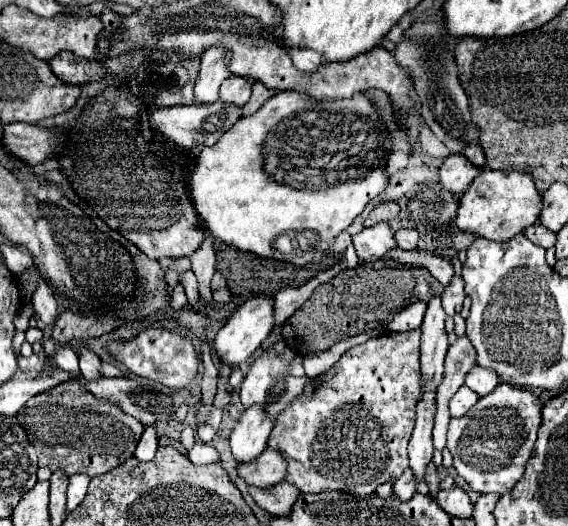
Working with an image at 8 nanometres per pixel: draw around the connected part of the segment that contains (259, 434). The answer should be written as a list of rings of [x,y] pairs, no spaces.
[[[251,406],[243,410],[239,422],[231,432],[231,450],[235,462],[255,460],[265,450],[273,426],[273,418],[269,418],[269,414],[263,408]]]

